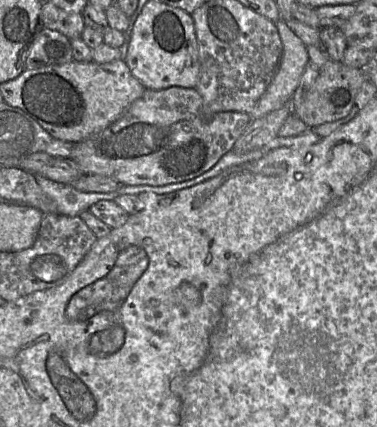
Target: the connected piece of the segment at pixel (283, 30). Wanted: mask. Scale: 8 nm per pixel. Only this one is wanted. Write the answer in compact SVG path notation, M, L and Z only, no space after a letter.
M279 20L276 26L282 42L280 63L269 86L249 114L252 120L291 105L292 96L309 61L307 46L286 22Z

